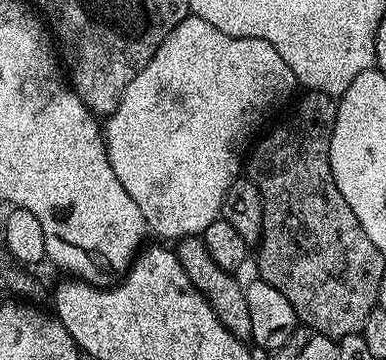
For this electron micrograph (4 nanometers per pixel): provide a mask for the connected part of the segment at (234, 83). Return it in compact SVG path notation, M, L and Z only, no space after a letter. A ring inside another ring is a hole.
M194 16L181 20L181 24L165 36L153 60L133 76L103 130L109 164L113 164L113 172L117 172L117 180L121 180L125 192L129 192L137 208L141 208L148 227L172 240L202 235L203 230L220 217L225 196L240 177L245 151L256 137L255 129L294 90L297 83L293 72L289 64L281 60L281 52L277 52L273 44L256 38L229 36Z

